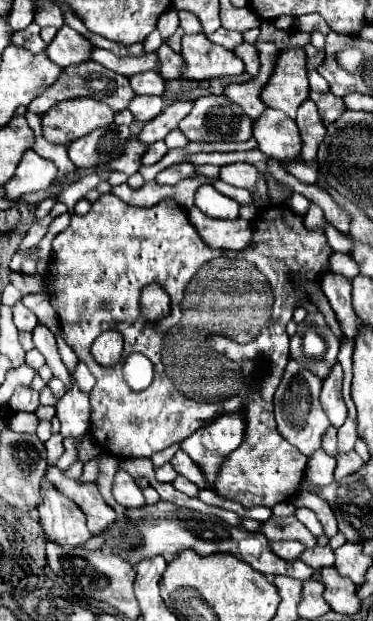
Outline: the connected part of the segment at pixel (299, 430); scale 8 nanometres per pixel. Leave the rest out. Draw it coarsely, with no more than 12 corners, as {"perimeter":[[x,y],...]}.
{"perimeter":[[290,359],[274,395],[280,435],[310,457],[330,421],[322,381]]}

